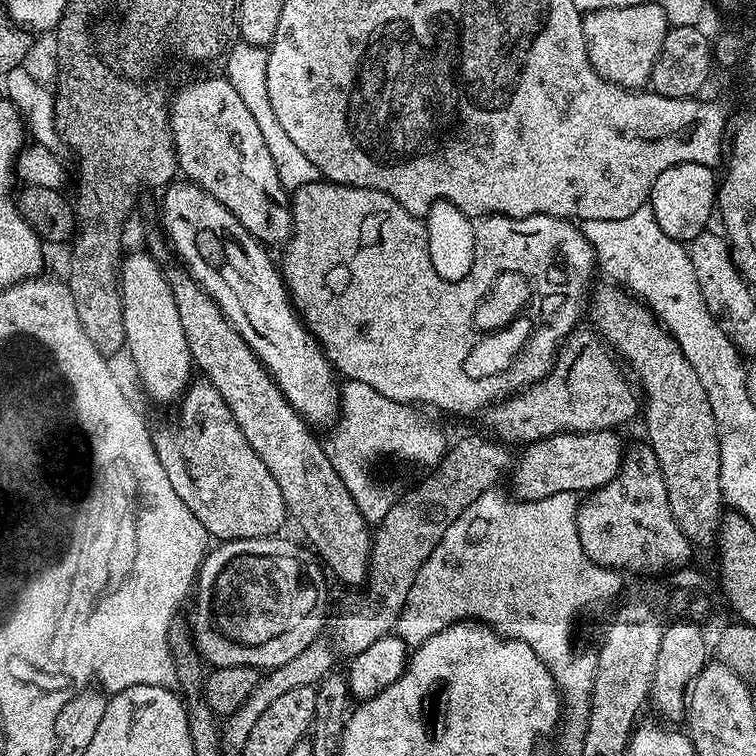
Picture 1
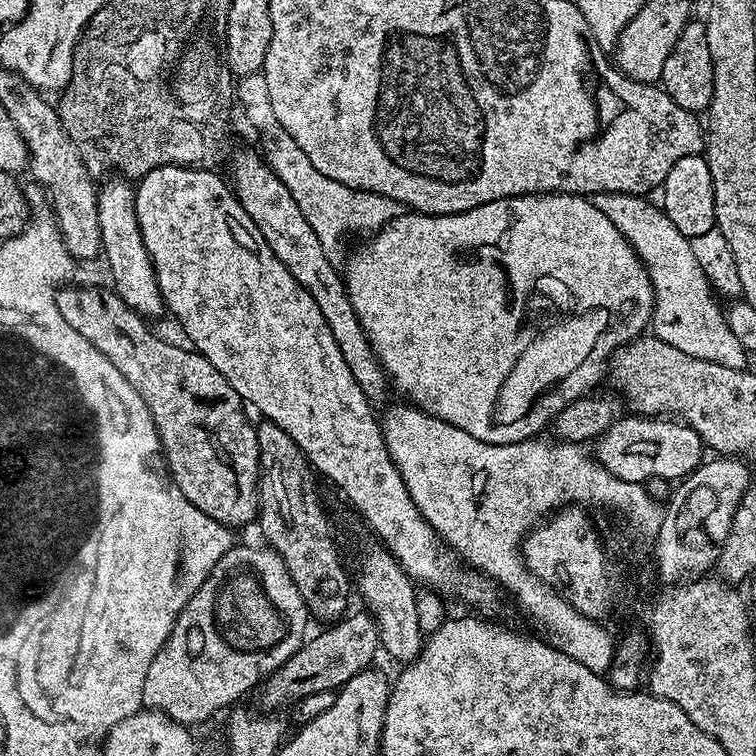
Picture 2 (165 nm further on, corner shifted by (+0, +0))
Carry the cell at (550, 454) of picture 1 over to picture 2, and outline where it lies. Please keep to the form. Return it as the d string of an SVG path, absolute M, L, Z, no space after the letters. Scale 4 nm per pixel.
M625 415L614 421L594 446L594 459L601 466L614 474L614 478L635 484L650 480L679 482L699 468L706 456L706 445L691 424L663 416Z

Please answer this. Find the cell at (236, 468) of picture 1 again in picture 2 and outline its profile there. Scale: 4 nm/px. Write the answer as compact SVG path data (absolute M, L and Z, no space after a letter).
M61 287L56 293L56 305L62 318L66 318L66 322L70 322L70 326L74 326L74 330L86 338L86 342L102 350L102 354L106 354L106 358L118 366L122 378L126 378L126 382L130 382L130 386L134 386L140 395L140 404L150 410L160 439L162 460L177 493L232 530L238 530L251 520L253 523L260 506L258 438L253 422L251 424L244 413L246 405L234 386L230 386L230 382L226 382L226 378L222 378L222 374L218 374L218 370L214 370L214 366L210 366L200 352L185 351L162 342L155 331L150 326L148 328L145 317L128 306L116 291L108 288Z

